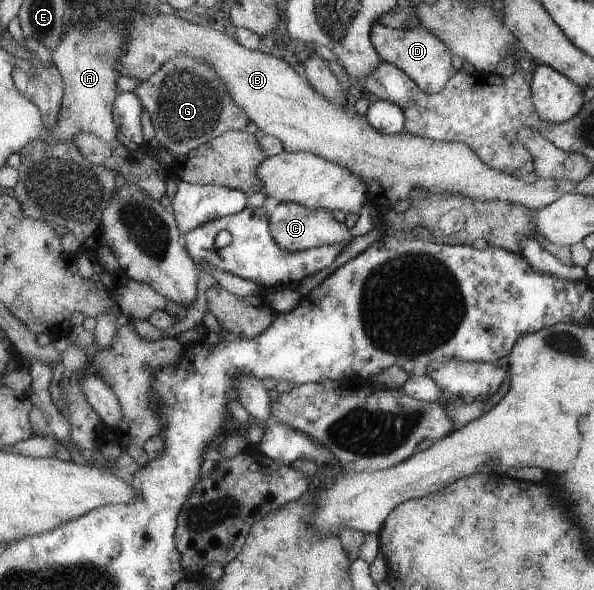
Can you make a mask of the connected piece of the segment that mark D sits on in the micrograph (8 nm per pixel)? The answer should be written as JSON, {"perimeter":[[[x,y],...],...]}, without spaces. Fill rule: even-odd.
{"perimeter":[[[376,21],[371,28],[371,41],[382,60],[402,69],[425,93],[433,95],[442,91],[457,73],[452,66],[449,46],[425,26],[392,29]]]}

